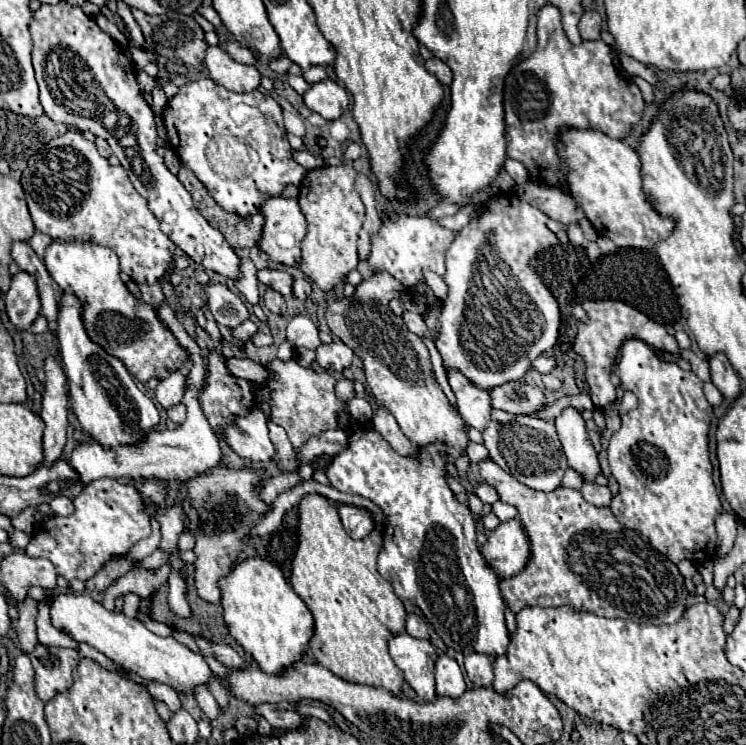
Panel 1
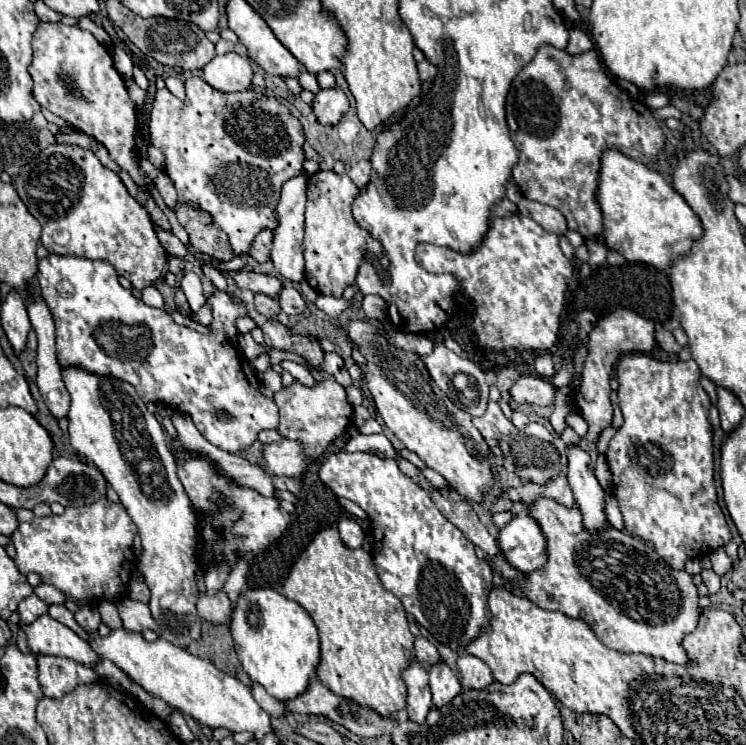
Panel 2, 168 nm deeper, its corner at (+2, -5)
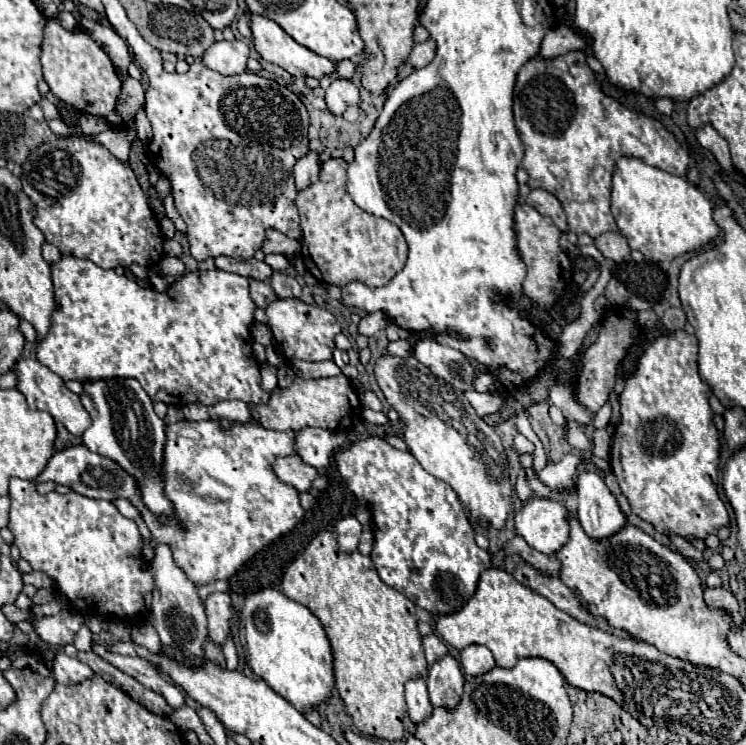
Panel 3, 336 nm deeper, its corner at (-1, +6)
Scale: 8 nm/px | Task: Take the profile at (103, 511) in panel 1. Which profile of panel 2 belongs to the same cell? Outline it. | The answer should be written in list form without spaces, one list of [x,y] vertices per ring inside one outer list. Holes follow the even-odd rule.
[[[103,495],[91,505],[83,507],[67,507],[63,515],[49,515],[49,517],[35,517],[33,511],[17,509],[15,515],[19,517],[19,527],[11,535],[11,541],[17,549],[15,563],[21,573],[39,573],[43,583],[51,583],[61,589],[67,599],[85,599],[93,597],[93,601],[117,601],[129,583],[129,573],[135,569],[135,553],[133,553],[133,539],[137,535],[135,523],[127,517],[127,511],[121,503],[113,503]]]

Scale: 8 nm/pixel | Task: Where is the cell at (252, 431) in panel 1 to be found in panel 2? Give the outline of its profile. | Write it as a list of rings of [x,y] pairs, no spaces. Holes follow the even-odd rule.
[[[283,439],[279,443],[269,443],[263,447],[263,457],[259,463],[267,467],[267,471],[275,475],[285,475],[285,477],[297,477],[305,473],[307,461],[301,455],[301,445],[299,441],[289,441]]]

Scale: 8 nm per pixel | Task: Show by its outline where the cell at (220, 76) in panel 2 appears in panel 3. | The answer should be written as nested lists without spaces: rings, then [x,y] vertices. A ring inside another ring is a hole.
[[[232,40],[232,42],[214,42],[202,56],[202,62],[206,68],[216,70],[220,74],[232,76],[232,74],[242,74],[246,70],[246,60],[248,60],[250,48],[246,42]]]

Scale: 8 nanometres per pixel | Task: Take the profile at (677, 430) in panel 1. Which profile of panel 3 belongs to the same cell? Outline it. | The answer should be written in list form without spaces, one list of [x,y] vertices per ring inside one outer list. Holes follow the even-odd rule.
[[[678,330],[670,336],[658,336],[648,348],[646,352],[642,354],[642,358],[638,360],[638,370],[632,378],[626,380],[626,386],[624,386],[624,392],[620,394],[620,412],[622,412],[622,420],[620,424],[616,426],[616,432],[614,432],[614,442],[612,442],[612,450],[610,450],[610,464],[612,464],[612,470],[616,474],[616,480],[622,488],[622,494],[628,498],[630,506],[632,506],[632,512],[640,518],[644,518],[646,522],[652,522],[656,526],[658,532],[662,534],[668,534],[668,532],[674,532],[674,534],[680,534],[684,536],[686,540],[690,536],[698,536],[698,538],[706,538],[710,532],[716,532],[720,530],[722,526],[728,526],[728,512],[724,508],[724,502],[720,500],[718,496],[718,458],[720,458],[720,440],[718,440],[718,430],[716,426],[712,424],[712,408],[708,404],[708,398],[710,398],[710,388],[708,384],[704,384],[698,376],[698,364],[696,364],[696,356],[698,356],[698,340],[694,334],[688,334],[684,330]]]

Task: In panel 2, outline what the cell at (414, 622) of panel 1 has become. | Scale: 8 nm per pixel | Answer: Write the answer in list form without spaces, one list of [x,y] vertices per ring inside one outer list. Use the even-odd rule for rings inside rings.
[[[415,637],[415,655],[425,667],[431,667],[433,663],[437,663],[441,659],[435,645],[429,643],[425,637]]]

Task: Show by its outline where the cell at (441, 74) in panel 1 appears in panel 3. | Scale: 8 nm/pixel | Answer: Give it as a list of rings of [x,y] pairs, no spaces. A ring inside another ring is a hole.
[[[428,38],[428,40],[420,42],[420,44],[414,44],[408,58],[410,58],[410,64],[414,68],[424,68],[434,60],[434,54],[436,54],[436,42],[432,38]]]

